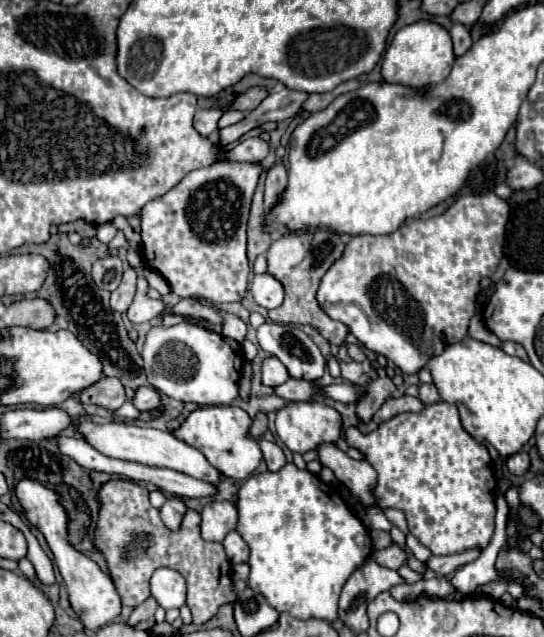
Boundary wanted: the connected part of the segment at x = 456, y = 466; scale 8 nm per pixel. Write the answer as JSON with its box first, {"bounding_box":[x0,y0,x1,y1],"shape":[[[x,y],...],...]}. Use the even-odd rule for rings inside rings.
{"bounding_box":[346,402,496,556],"shape":[[[434,402],[430,406],[424,406],[422,412],[418,414],[398,414],[394,416],[392,420],[384,422],[378,426],[378,430],[370,432],[370,434],[362,434],[358,428],[348,428],[346,430],[346,440],[350,446],[358,448],[360,452],[366,454],[366,460],[374,466],[374,470],[378,472],[378,482],[374,486],[374,492],[376,492],[376,498],[378,498],[378,504],[382,508],[398,508],[398,510],[404,510],[406,514],[406,520],[408,520],[408,530],[410,534],[414,534],[418,538],[420,544],[424,544],[426,548],[430,548],[432,554],[440,556],[440,554],[456,554],[456,552],[462,552],[462,550],[468,550],[468,548],[486,548],[488,542],[492,540],[492,534],[494,534],[494,516],[496,516],[496,504],[494,504],[494,492],[490,488],[490,484],[494,484],[494,470],[492,470],[492,458],[488,454],[488,448],[480,442],[476,442],[460,424],[460,418],[458,418],[458,408],[454,404],[448,404],[448,402]]]}

